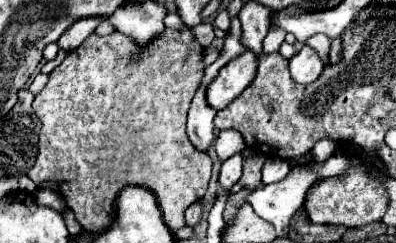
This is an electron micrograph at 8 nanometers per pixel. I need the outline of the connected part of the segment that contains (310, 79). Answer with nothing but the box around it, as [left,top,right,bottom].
[290,45,322,83]

